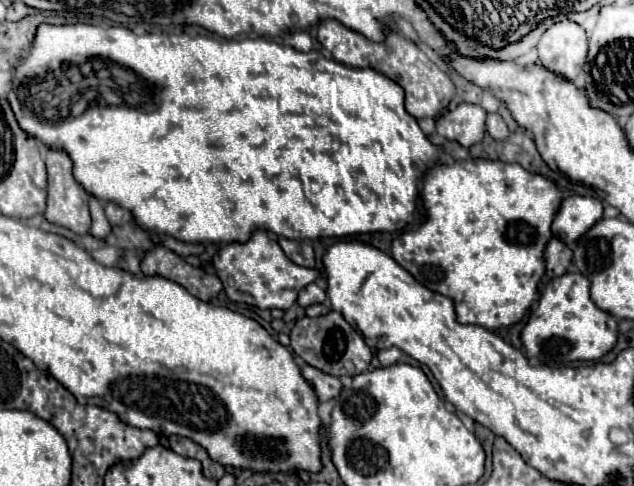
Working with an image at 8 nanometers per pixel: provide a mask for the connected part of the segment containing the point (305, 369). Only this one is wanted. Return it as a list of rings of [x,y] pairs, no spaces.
[[[302,365],[302,375],[314,385],[318,401],[336,399],[340,395],[340,391],[342,391],[342,383],[338,381],[338,377],[322,373],[320,369],[314,369],[310,365]]]

